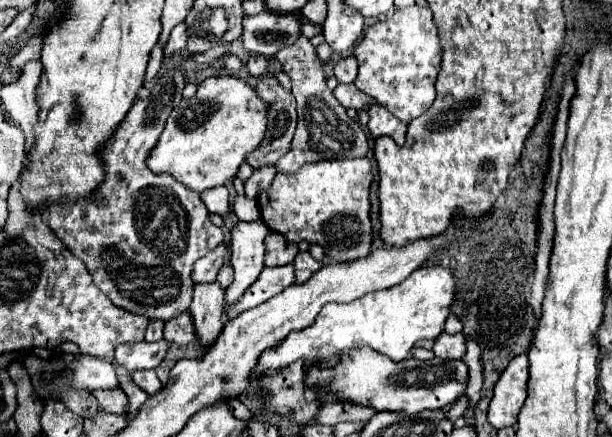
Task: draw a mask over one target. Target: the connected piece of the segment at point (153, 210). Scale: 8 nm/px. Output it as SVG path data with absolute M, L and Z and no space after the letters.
M176 68L174 72L170 70L160 74L150 96L146 100L134 102L134 108L128 110L126 118L104 142L104 148L100 148L104 164L104 180L96 188L94 196L76 202L64 200L60 204L58 202L48 204L50 230L64 242L64 246L76 258L80 258L88 266L94 284L118 308L158 320L170 320L172 316L178 316L180 312L186 312L190 308L194 292L190 272L194 262L224 242L224 232L222 228L210 222L210 212L200 200L200 194L180 184L176 178L172 178L172 174L168 172L156 174L146 166L146 160L152 148L156 146L170 112L182 100L182 88L184 88L184 72L180 68Z

